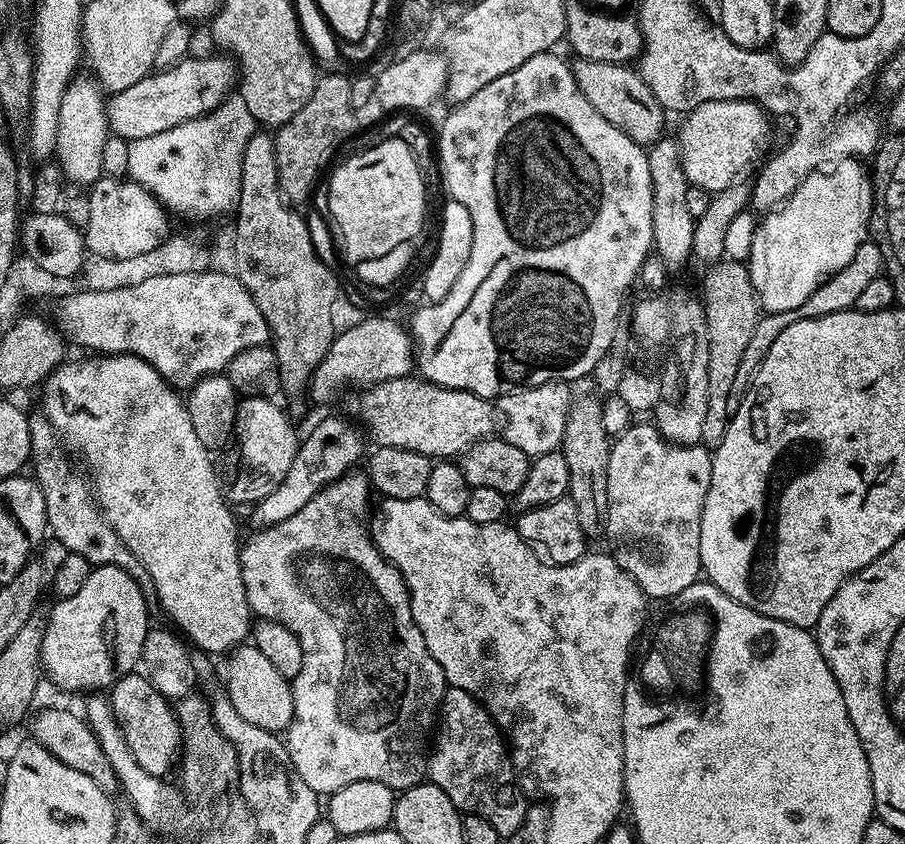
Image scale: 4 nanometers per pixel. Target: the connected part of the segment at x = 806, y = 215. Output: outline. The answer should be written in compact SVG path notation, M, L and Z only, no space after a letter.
M845 158L843 160L835 161L835 163L833 163L831 167L829 167L827 170L817 170L817 171L812 172L809 176L806 177L806 179L802 181L802 183L800 183L798 187L796 187L796 192L794 194L790 194L787 200L785 200L784 203L779 205L779 207L777 207L775 210L769 211L767 215L765 215L768 217L766 217L764 221L761 219L759 223L757 223L756 229L754 230L754 238L750 242L750 254L748 255L746 263L748 265L748 273L750 274L750 282L752 283L752 285L754 286L754 290L756 291L756 298L757 300L759 300L761 309L763 309L765 313L792 312L795 310L795 308L796 308L796 311L803 309L804 303L806 302L806 298L810 298L810 294L814 294L814 290L818 290L819 288L821 288L821 286L824 283L826 283L827 280L829 280L830 277L832 277L833 274L835 274L838 270L842 270L842 266L846 266L846 262L850 262L850 258L854 258L854 254L856 253L857 250L860 249L860 245L865 243L865 241L869 239L868 223L870 223L872 220L872 180L873 180L873 177L870 175L870 172L869 172L870 177L868 177L867 170L864 169L863 166L860 164L863 164L863 163L861 163L859 159Z

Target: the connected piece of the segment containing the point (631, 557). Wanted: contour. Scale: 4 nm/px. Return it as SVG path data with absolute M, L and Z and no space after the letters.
M633 423L621 436L612 440L610 462L606 470L608 521L604 527L607 547L618 566L634 578L645 596L653 601L667 602L686 586L701 579L700 519L710 490L712 452L700 444L671 444L661 436L655 423Z

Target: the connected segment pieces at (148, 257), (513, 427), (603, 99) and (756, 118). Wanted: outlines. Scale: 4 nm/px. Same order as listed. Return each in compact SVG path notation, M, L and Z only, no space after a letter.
M173 233L160 243L154 250L148 250L135 257L112 259L102 255L89 253L82 269L85 287L89 291L116 290L124 286L136 286L146 282L149 278L156 278L161 274L178 274L204 272L213 269L217 264L216 256L206 247L198 244L188 236Z
M551 380L533 388L513 388L499 397L498 416L502 421L503 439L508 440L510 446L518 446L518 450L525 452L529 458L557 451L564 442L566 418L574 399L574 392L568 388L571 387L565 381Z
M577 59L572 64L572 73L578 82L582 94L586 94L586 102L606 118L618 130L622 130L635 144L651 146L665 135L664 116L666 110L654 98L650 86L640 77L639 71L628 64L611 64L610 62L594 62Z
M754 100L702 102L687 113L678 139L682 150L682 170L686 170L688 183L709 194L737 183L739 176L736 175L746 171L752 163L755 165L761 159L760 151L768 144L772 128L768 125L767 115L769 113Z

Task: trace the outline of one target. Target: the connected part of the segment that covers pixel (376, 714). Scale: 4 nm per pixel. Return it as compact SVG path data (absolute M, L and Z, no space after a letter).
M363 471L346 472L333 484L327 484L318 494L306 502L296 514L290 514L286 522L278 522L269 528L253 531L252 537L243 541L240 550L240 569L242 582L246 586L246 598L253 613L261 620L282 622L286 630L298 634L298 642L302 645L302 670L291 680L292 697L294 698L294 718L286 730L286 743L290 762L294 770L317 794L331 794L342 790L342 786L350 786L350 782L382 782L382 786L392 789L393 793L405 792L416 784L425 783L430 755L430 737L438 720L440 705L444 702L446 681L442 666L434 662L434 654L426 650L426 638L422 638L422 630L418 630L418 622L414 622L414 614L410 606L408 588L404 585L402 574L383 554L376 549L369 529L360 519L368 512L368 492L370 485Z

